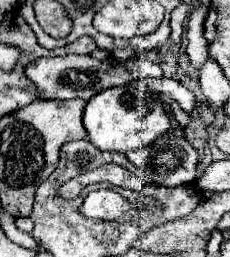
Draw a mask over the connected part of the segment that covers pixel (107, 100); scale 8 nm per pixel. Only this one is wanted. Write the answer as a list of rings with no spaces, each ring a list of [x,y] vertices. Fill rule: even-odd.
[[[115,86],[101,90],[87,100],[83,110],[83,126],[89,134],[89,140],[97,148],[109,152],[129,152],[149,146],[153,140],[161,138],[167,130],[171,130],[171,120],[165,114],[157,94],[139,86]]]

